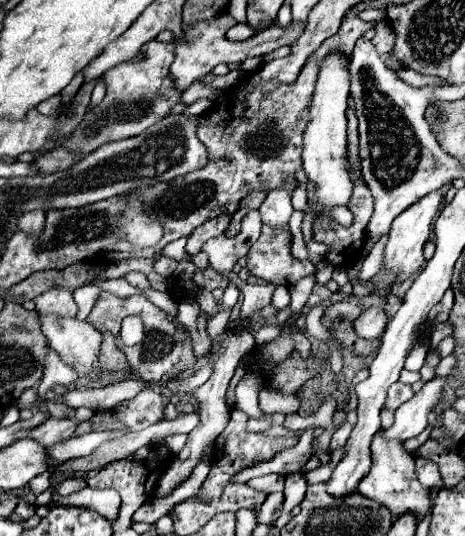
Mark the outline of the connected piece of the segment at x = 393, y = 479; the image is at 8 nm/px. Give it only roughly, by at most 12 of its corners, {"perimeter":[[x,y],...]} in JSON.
{"perimeter":[[379,430],[361,496],[395,518],[421,520],[431,490],[417,480],[415,456]]}

